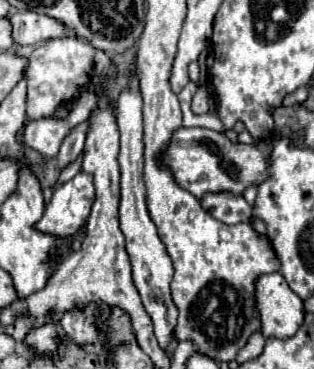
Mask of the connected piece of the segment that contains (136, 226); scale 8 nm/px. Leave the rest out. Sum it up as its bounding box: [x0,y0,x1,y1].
[117,75,179,347]

